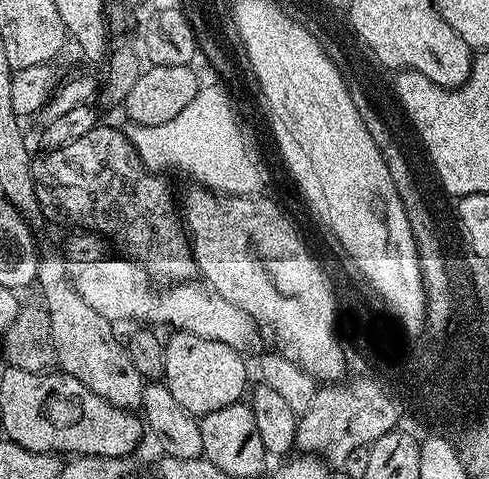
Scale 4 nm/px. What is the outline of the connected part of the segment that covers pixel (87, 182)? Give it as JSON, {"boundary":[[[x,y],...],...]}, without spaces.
{"boundary":[[[96,126],[85,138],[42,154],[31,162],[33,186],[37,202],[52,221],[68,220],[119,244],[120,253],[143,265],[152,281],[187,282],[196,275],[191,242],[166,182],[139,160],[118,127]]]}

